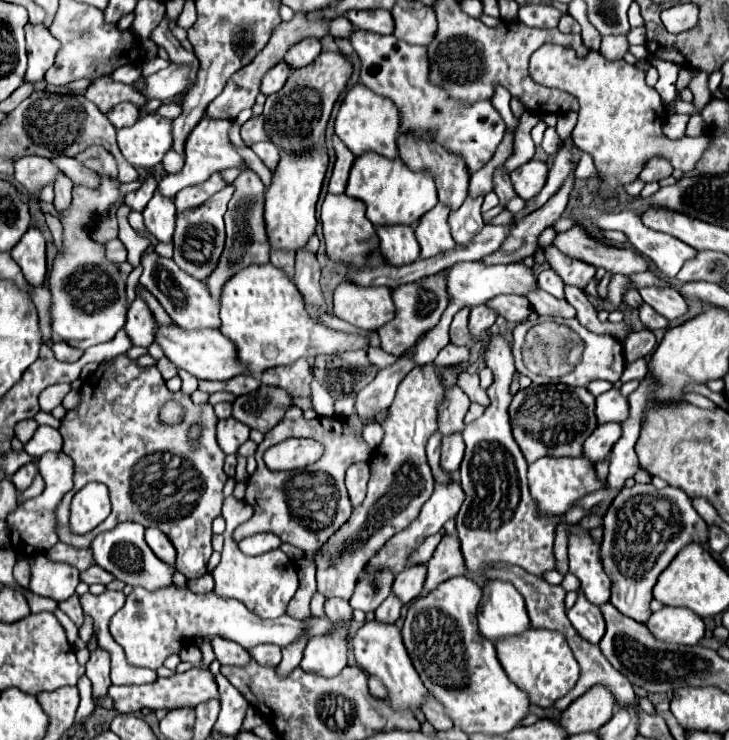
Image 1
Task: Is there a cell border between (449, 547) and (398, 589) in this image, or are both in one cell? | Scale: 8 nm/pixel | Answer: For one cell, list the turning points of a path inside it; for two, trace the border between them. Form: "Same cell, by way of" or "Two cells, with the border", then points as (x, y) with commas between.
Two cells, with the border (415, 601), (415, 599), (420, 595), (424, 582), (426, 581), (426, 565)

